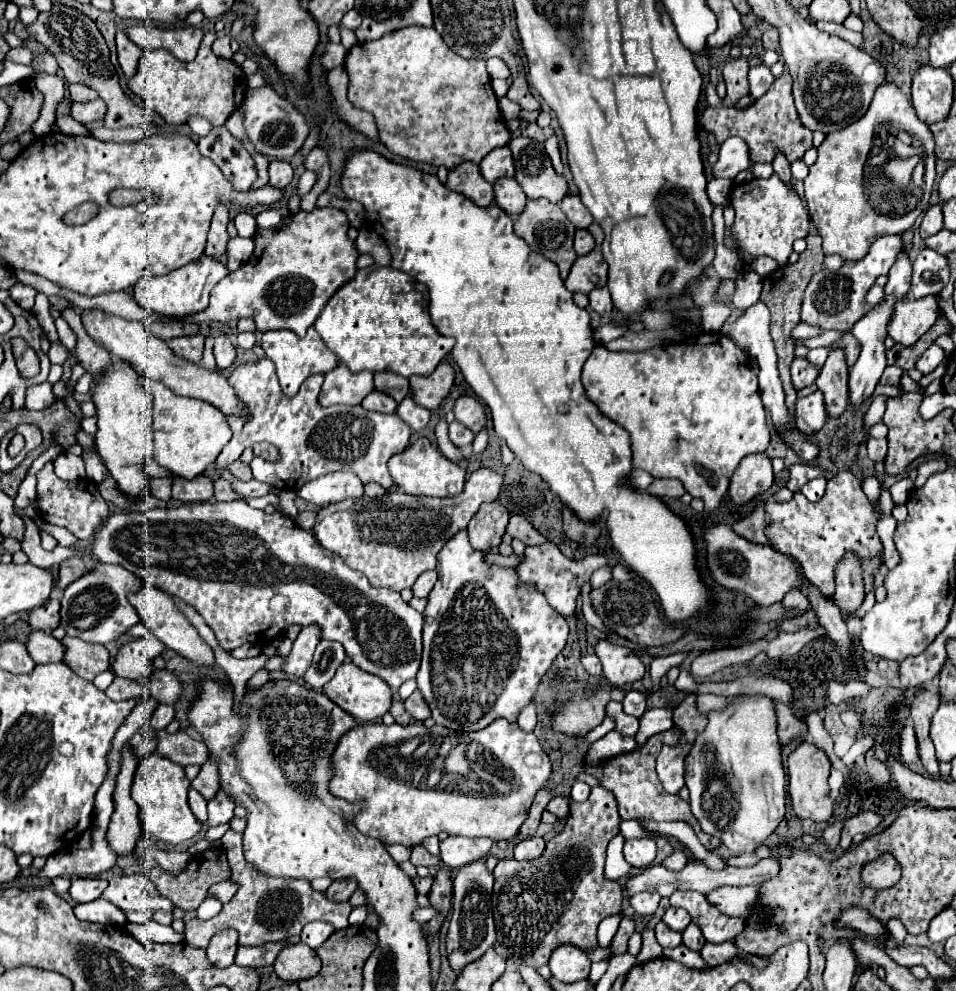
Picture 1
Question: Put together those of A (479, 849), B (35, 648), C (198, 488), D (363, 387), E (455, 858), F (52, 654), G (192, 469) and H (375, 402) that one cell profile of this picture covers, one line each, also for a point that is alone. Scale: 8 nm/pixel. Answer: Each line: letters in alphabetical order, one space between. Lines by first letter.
A E
B F
C
D
G
H

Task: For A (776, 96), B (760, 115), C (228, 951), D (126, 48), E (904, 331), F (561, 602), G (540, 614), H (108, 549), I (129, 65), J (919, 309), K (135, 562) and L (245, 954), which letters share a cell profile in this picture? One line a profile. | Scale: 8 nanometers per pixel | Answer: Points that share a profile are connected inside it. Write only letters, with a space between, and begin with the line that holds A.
A B
C
D I
E J
F
G
H K
L

